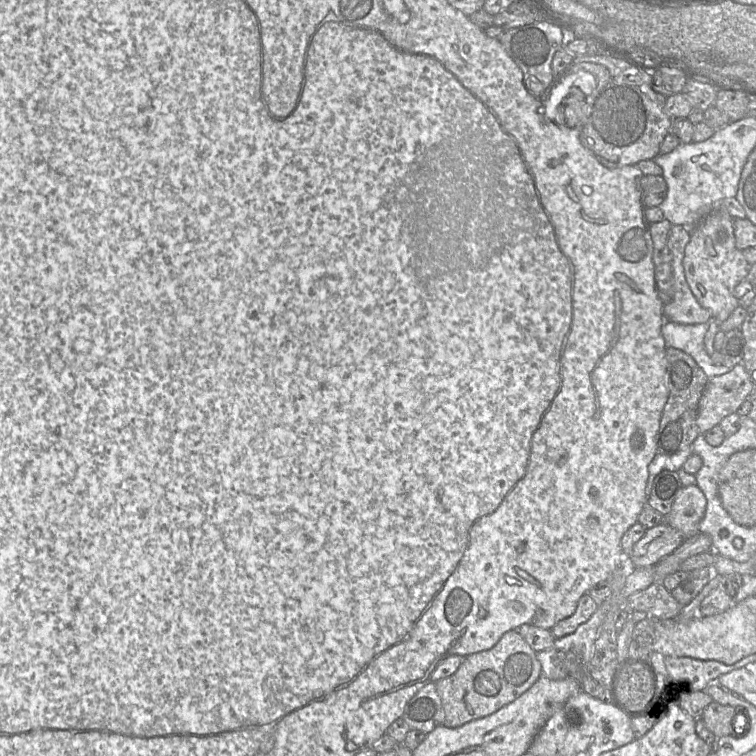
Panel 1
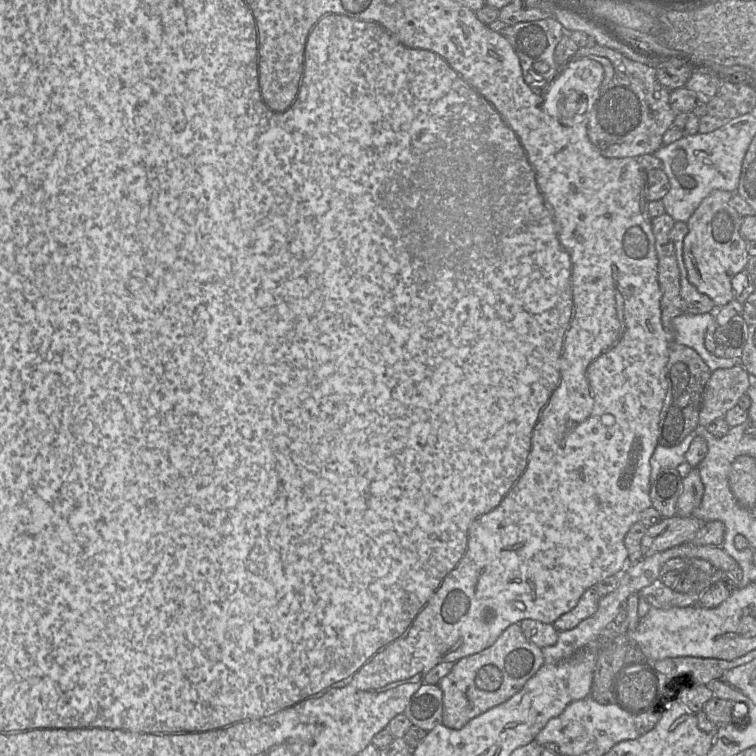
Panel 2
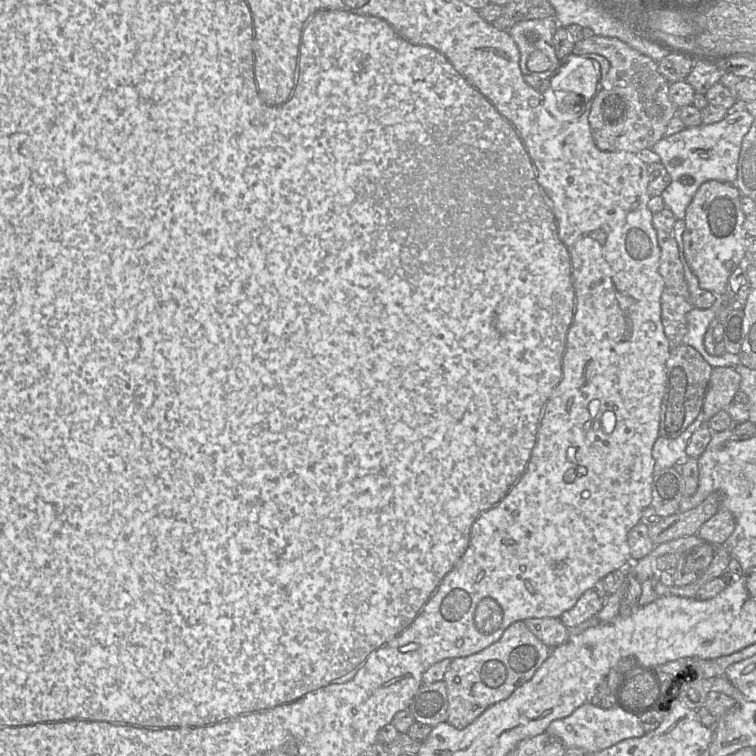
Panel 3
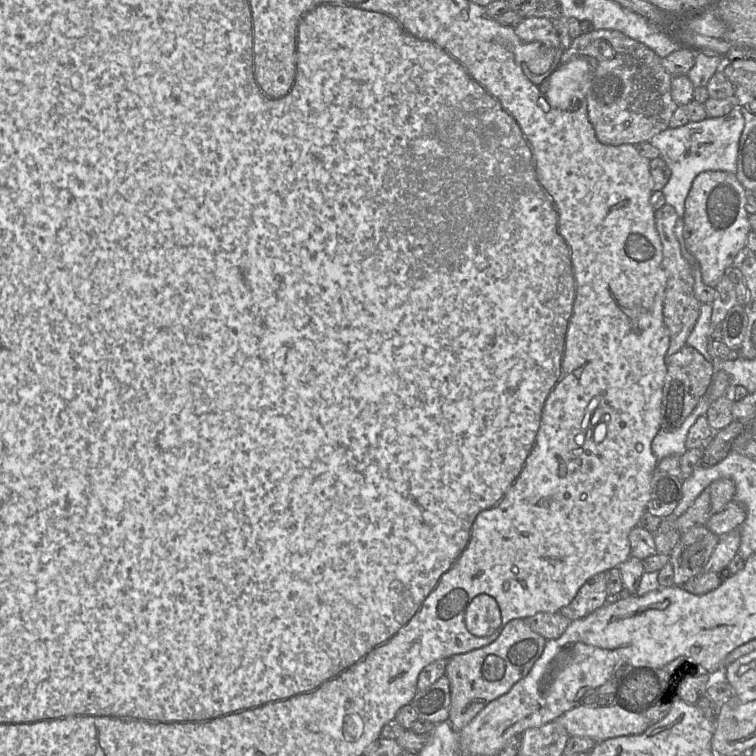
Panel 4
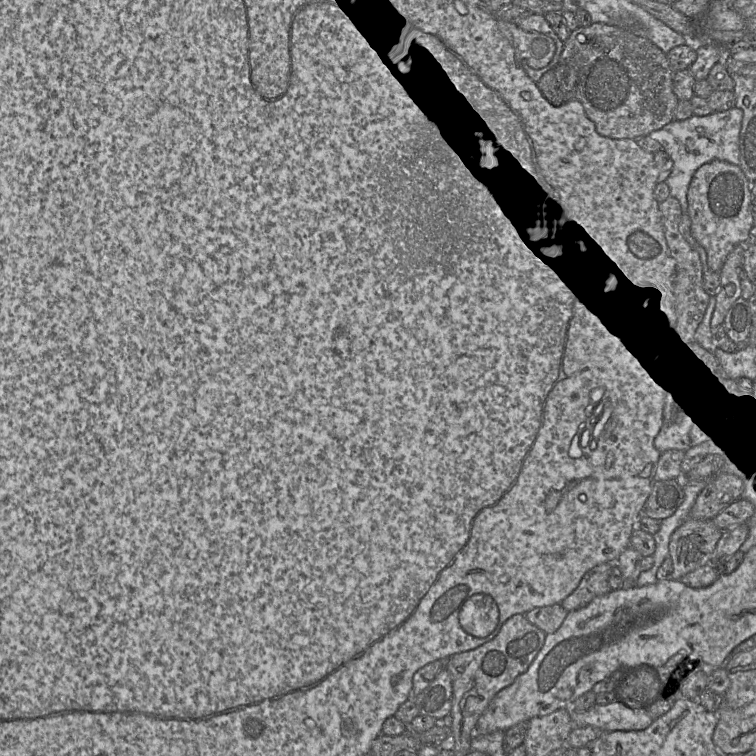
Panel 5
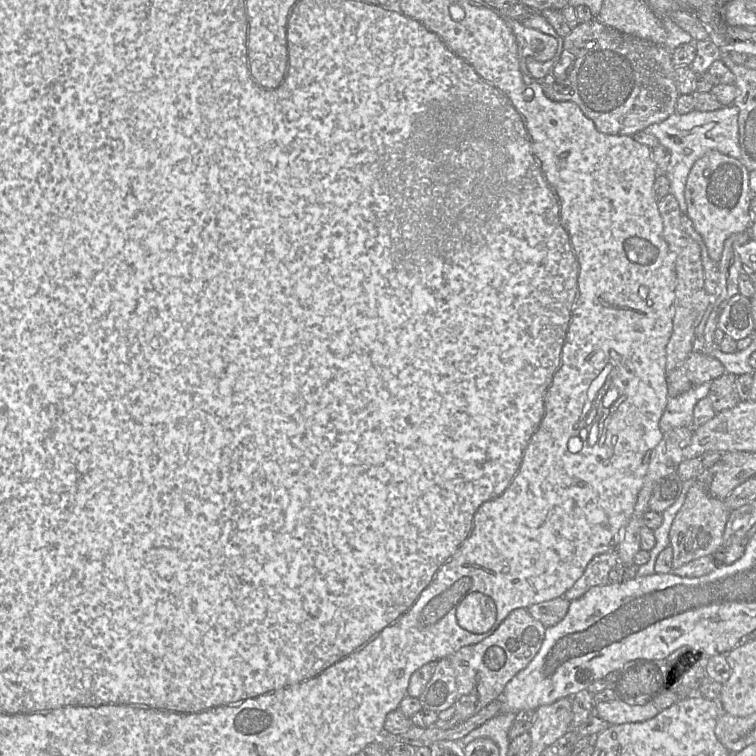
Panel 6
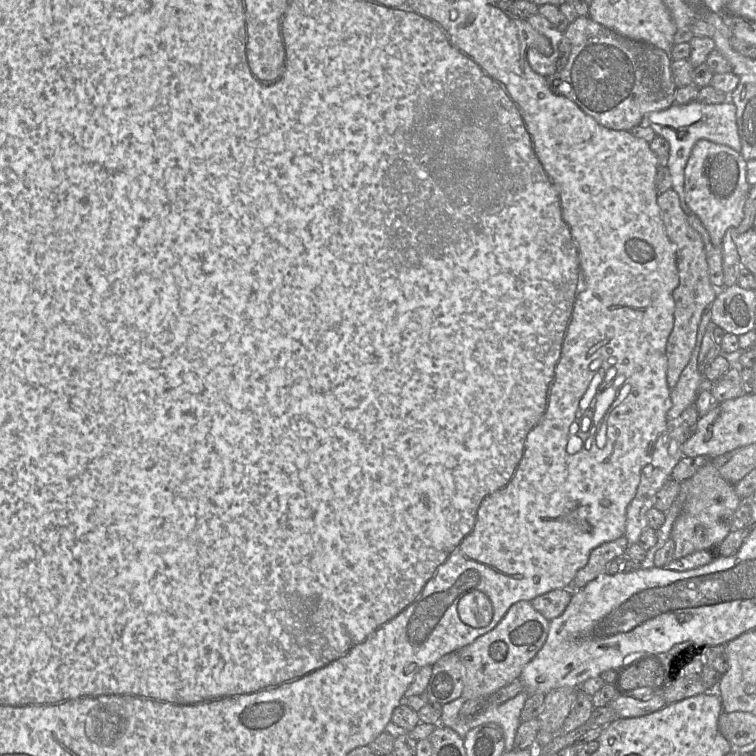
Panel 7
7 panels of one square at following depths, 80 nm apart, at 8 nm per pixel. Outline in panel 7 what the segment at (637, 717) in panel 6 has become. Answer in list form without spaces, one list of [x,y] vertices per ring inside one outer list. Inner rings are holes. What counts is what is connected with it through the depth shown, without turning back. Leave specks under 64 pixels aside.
[[[619,692],[608,704],[619,718],[640,717],[658,711],[667,705],[661,692],[654,692],[648,699],[634,697],[633,693]]]

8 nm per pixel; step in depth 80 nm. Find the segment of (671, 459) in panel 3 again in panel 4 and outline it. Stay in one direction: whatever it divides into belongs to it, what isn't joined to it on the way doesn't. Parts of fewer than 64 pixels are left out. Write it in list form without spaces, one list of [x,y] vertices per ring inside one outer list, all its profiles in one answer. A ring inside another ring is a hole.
[[[704,395],[697,407],[685,419],[683,424],[675,431],[668,432],[660,429],[652,441],[652,451],[657,460],[671,455],[682,456],[686,451],[686,439],[689,434],[690,428],[694,425],[696,420],[706,415],[710,407],[710,401],[707,395]]]

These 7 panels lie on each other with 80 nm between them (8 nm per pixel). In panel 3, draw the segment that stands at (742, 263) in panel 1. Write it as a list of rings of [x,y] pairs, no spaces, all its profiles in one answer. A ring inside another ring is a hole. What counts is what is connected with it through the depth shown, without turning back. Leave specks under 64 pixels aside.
[[[710,180],[697,190],[685,215],[683,233],[685,258],[702,289],[718,297],[730,294],[729,277],[747,253],[746,215],[741,207],[742,194],[735,184]]]

